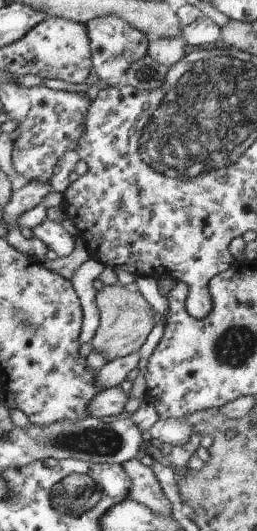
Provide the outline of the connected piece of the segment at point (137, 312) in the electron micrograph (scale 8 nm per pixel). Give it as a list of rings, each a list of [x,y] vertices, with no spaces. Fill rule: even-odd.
[[[119,283],[104,285],[102,290],[96,292],[96,301],[99,311],[99,326],[92,338],[94,350],[106,354],[108,362],[140,351],[148,335],[152,332],[158,316],[148,300],[138,290],[129,290]]]

